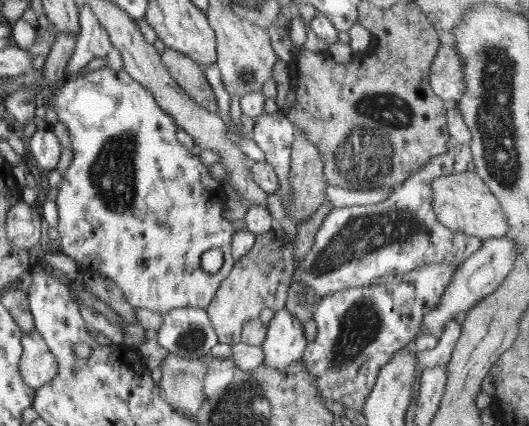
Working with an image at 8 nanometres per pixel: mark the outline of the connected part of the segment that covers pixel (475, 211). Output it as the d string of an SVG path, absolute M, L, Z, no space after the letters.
M463 171L432 180L433 210L438 221L460 236L471 235L484 241L493 237L506 236L508 220L496 196L475 172Z

